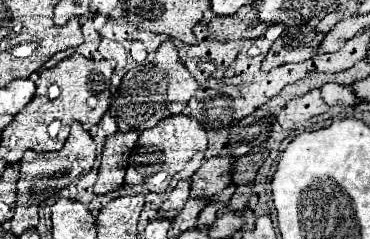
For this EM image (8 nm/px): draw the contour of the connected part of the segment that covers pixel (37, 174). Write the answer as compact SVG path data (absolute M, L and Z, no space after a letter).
M74 122L70 136L60 152L26 150L20 160L20 174L28 180L48 180L48 176L64 176L64 180L80 180L96 160L96 142L84 124Z

